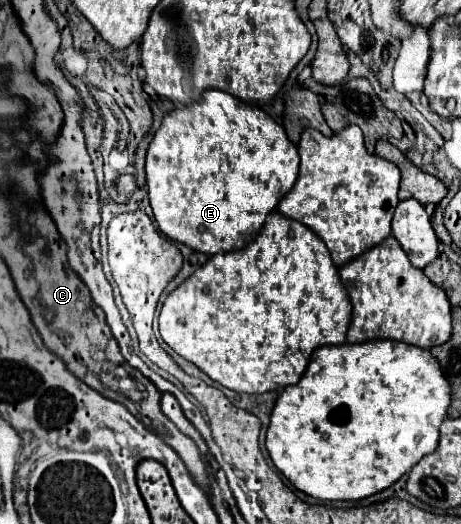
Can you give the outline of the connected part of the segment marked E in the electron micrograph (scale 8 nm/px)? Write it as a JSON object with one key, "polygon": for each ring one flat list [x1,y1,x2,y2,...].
{"polygon":[[209,89,201,101,165,115,149,145,145,167,149,199,159,229,169,239,209,255,243,249,255,241,267,215,275,211,285,193,295,185,297,169,297,147,289,141,285,129,257,105,243,103,219,89]]}

